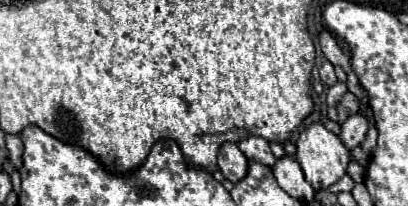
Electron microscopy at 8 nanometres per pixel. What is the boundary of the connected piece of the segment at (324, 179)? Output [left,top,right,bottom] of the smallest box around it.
[295,124,351,190]

